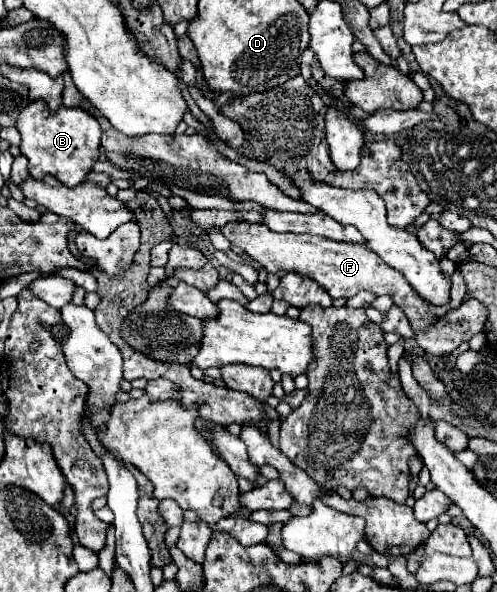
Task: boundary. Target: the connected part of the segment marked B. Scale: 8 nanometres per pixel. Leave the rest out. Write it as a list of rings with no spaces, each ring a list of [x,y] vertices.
[[[45,101],[29,103],[17,119],[17,131],[21,133],[21,153],[29,161],[29,171],[33,179],[43,179],[53,175],[65,187],[75,187],[85,181],[93,165],[99,159],[101,147],[101,127],[93,115],[83,109],[61,107],[55,115],[49,111]]]

